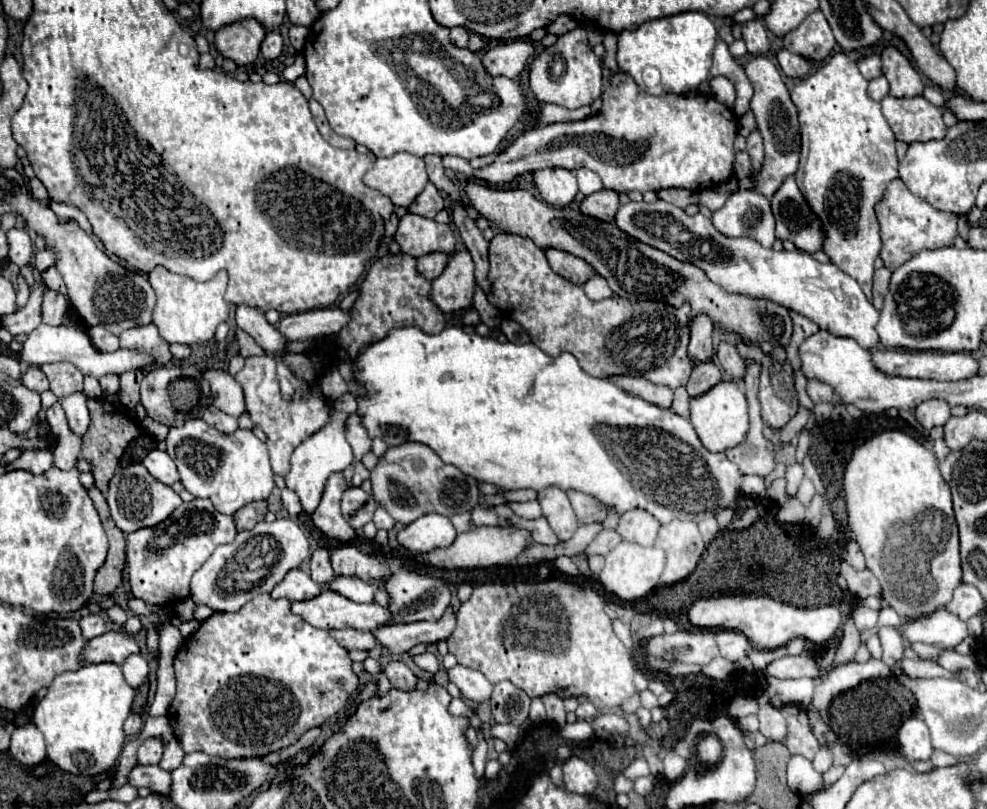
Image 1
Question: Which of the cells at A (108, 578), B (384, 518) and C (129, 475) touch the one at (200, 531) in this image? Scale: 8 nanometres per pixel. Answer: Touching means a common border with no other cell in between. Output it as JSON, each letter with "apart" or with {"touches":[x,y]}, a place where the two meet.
{"A":{"touches":[125,547]},"B":"apart","C":{"touches":[159,522]}}

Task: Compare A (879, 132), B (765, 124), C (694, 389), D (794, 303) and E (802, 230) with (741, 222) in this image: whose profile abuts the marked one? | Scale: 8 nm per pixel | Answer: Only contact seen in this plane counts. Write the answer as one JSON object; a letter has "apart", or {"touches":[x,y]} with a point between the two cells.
{"A":"apart","B":{"touches":[756,192]},"C":"apart","D":{"touches":[737,236]},"E":{"touches":[773,217]}}

